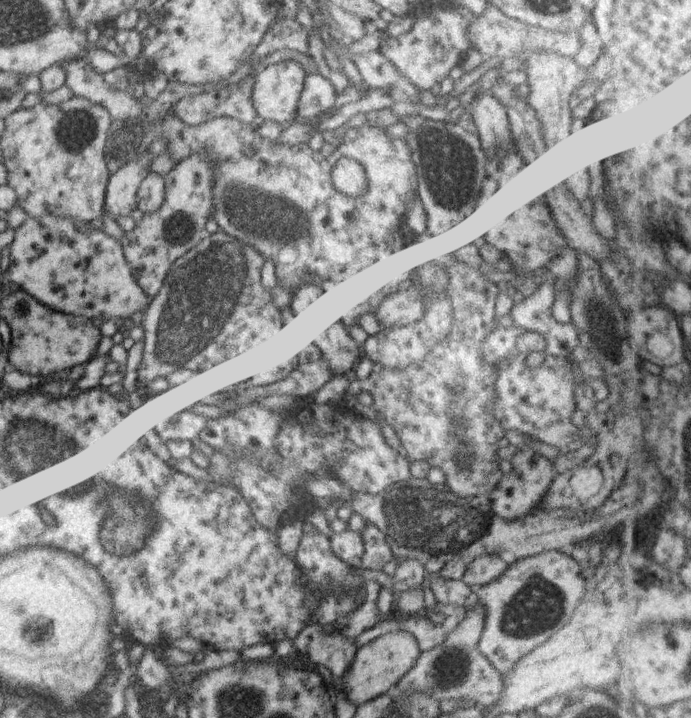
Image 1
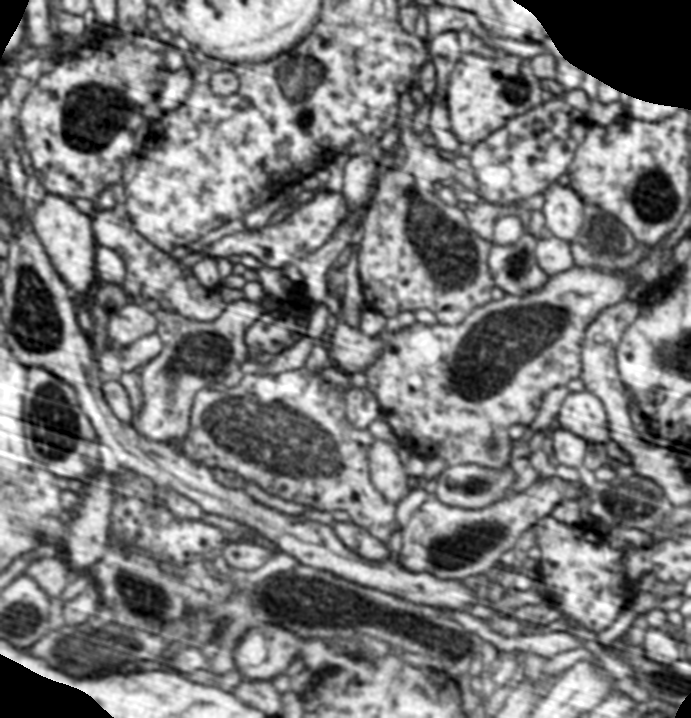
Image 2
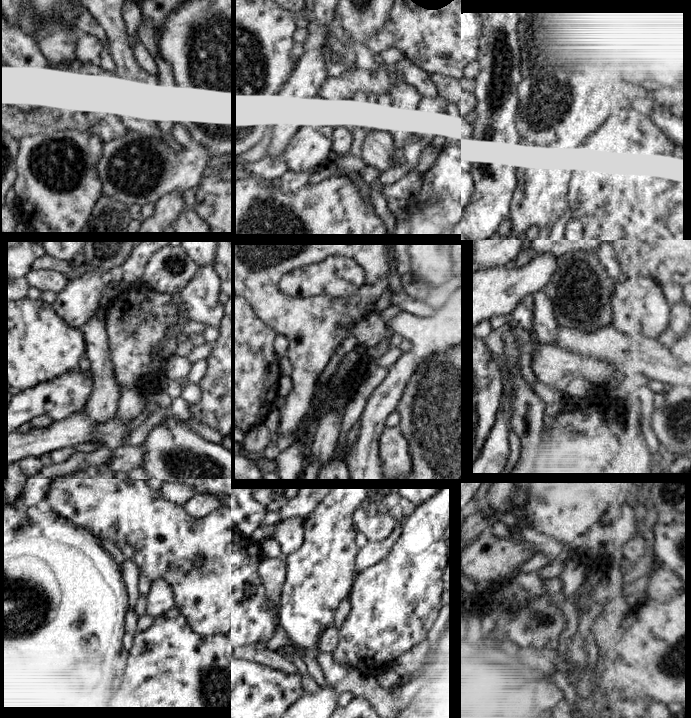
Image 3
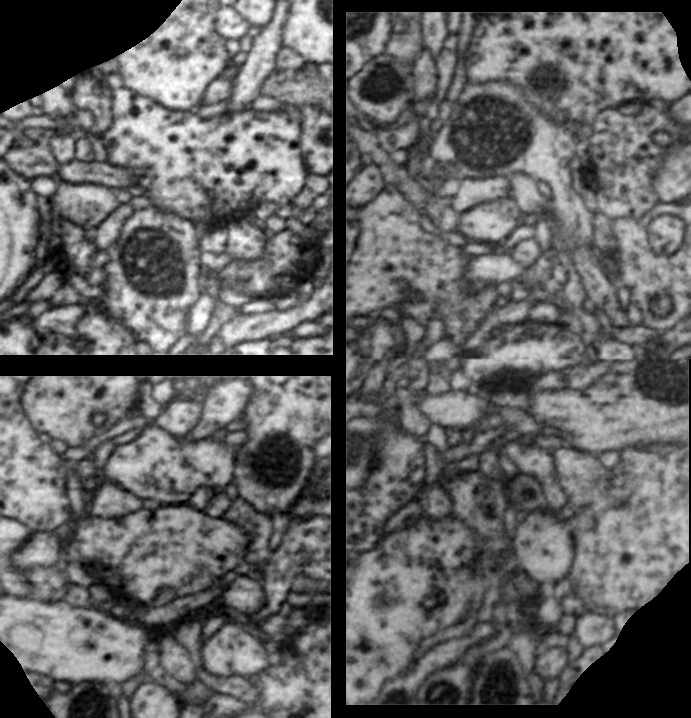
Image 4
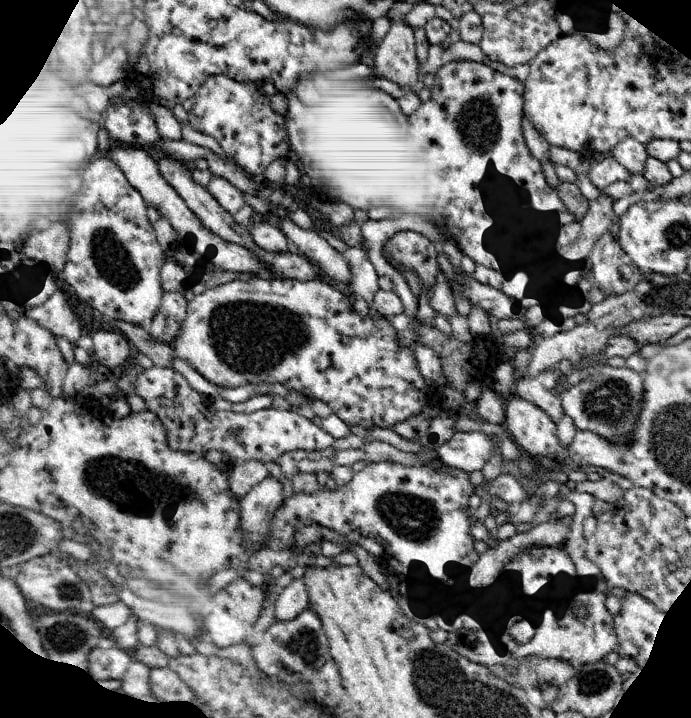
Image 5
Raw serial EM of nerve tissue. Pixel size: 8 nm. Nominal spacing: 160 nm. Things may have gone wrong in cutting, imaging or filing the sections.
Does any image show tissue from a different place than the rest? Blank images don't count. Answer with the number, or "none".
none

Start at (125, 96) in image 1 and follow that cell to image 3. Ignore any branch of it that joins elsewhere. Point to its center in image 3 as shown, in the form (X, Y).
(257, 229)

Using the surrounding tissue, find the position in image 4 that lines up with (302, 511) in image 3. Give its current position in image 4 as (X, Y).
(207, 422)

